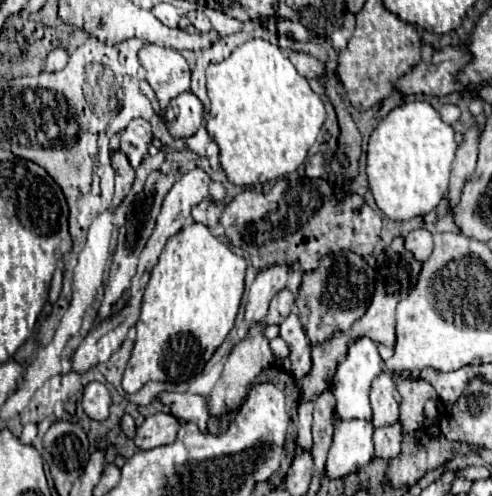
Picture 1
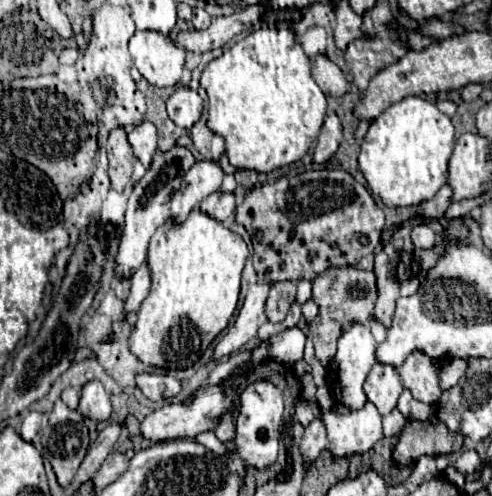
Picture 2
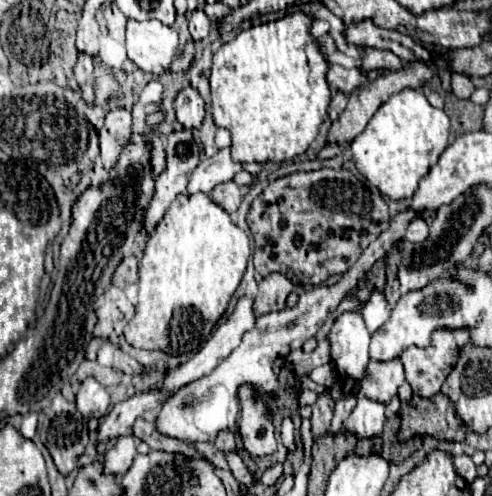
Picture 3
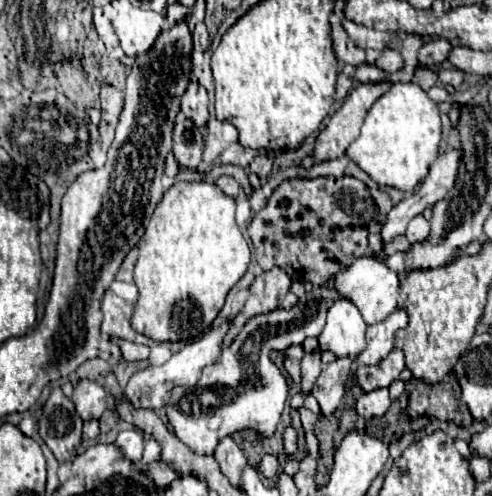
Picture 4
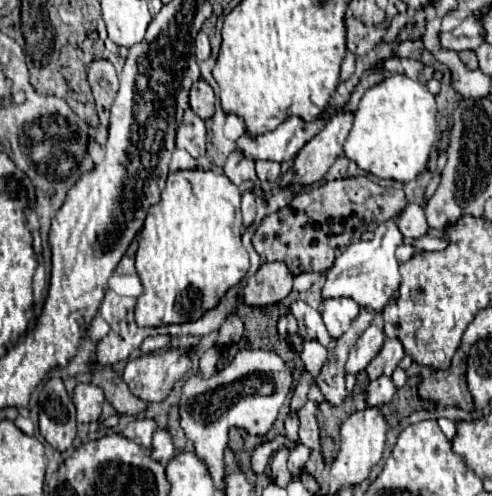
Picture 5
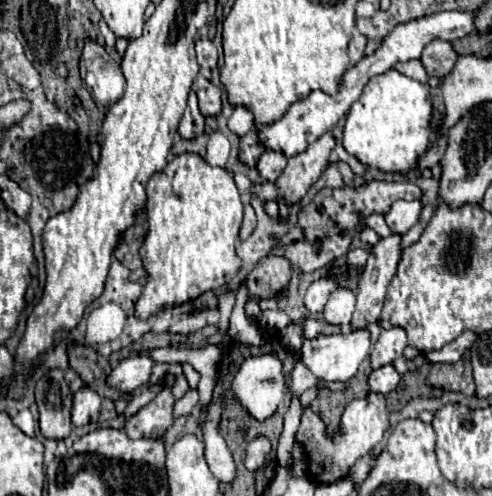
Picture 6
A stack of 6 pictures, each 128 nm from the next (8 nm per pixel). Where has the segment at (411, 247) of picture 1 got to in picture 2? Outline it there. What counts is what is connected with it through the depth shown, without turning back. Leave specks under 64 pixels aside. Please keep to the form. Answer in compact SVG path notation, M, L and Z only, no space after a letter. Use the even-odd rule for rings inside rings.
M416 226L416 228L412 230L412 244L414 244L416 248L424 248L424 250L434 248L434 244L436 244L436 234L434 234L434 230L430 230L428 226Z

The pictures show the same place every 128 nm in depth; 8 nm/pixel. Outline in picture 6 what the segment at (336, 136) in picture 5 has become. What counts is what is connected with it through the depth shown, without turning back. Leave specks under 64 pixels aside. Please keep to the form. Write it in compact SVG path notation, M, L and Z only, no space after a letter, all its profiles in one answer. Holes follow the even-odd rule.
M326 132L304 152L288 158L288 166L284 168L280 180L276 180L278 194L286 200L286 204L298 202L308 192L308 188L320 178L320 174L330 164L330 154L334 146L334 136Z

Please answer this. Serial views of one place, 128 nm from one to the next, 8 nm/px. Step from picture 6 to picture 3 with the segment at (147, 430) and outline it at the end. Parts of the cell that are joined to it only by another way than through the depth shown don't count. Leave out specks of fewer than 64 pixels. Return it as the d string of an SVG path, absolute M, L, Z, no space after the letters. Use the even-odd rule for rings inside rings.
M120 436L116 446L110 448L104 456L104 472L114 474L114 476L124 474L132 466L134 456L136 456L134 438L132 436Z

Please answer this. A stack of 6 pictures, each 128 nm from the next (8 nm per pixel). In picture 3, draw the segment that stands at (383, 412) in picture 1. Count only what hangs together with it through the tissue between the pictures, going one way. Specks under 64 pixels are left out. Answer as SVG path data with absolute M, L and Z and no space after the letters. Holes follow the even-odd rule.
M398 358L388 362L370 360L366 376L360 382L358 394L376 400L380 404L390 404L390 400L396 396L402 384L404 384L404 368Z

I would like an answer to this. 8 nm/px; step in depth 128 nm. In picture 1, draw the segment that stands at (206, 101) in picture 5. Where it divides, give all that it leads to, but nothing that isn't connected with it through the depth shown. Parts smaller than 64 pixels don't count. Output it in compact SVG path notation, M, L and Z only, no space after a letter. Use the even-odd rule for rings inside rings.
M182 92L164 110L164 122L172 138L190 138L196 134L202 122L202 102L192 92Z

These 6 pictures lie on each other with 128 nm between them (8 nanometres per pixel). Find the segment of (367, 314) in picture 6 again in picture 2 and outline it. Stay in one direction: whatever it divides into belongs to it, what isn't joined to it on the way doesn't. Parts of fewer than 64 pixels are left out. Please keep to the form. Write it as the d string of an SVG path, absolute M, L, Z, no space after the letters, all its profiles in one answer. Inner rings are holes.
M314 420L310 422L310 426L306 426L306 432L304 432L304 438L300 442L300 454L302 454L302 460L304 460L304 468L312 468L316 458L320 456L320 452L326 448L328 440L326 440L326 430L324 430L324 424L322 420Z

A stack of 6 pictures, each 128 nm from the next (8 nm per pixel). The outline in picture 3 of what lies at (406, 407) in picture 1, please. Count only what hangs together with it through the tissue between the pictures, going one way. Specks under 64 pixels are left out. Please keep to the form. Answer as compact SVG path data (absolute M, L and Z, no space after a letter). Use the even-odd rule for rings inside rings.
M436 330L432 334L432 344L428 348L416 348L410 346L408 350L402 352L400 360L404 364L404 372L406 372L406 382L412 386L412 392L418 396L436 396L436 392L440 392L440 386L444 384L446 376L450 374L450 370L456 366L458 354L460 350L470 342L468 332L466 330L456 330L456 332L446 332L446 330Z

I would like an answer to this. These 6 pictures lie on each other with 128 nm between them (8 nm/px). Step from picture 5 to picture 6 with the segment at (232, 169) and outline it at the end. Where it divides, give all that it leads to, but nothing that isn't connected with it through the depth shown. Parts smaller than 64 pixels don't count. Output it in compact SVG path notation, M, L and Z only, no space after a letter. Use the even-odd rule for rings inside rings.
M256 130L248 132L244 138L240 138L240 154L238 154L238 160L250 168L256 166L256 160L260 158L260 154L264 152L264 148L258 144L258 138L256 138Z

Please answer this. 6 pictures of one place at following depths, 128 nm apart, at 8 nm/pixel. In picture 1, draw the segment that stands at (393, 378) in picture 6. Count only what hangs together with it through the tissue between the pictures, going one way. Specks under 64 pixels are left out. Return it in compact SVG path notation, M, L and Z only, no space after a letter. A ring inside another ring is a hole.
M336 420L332 448L328 452L326 476L330 480L344 478L362 470L374 454L372 444L374 426L366 420Z

